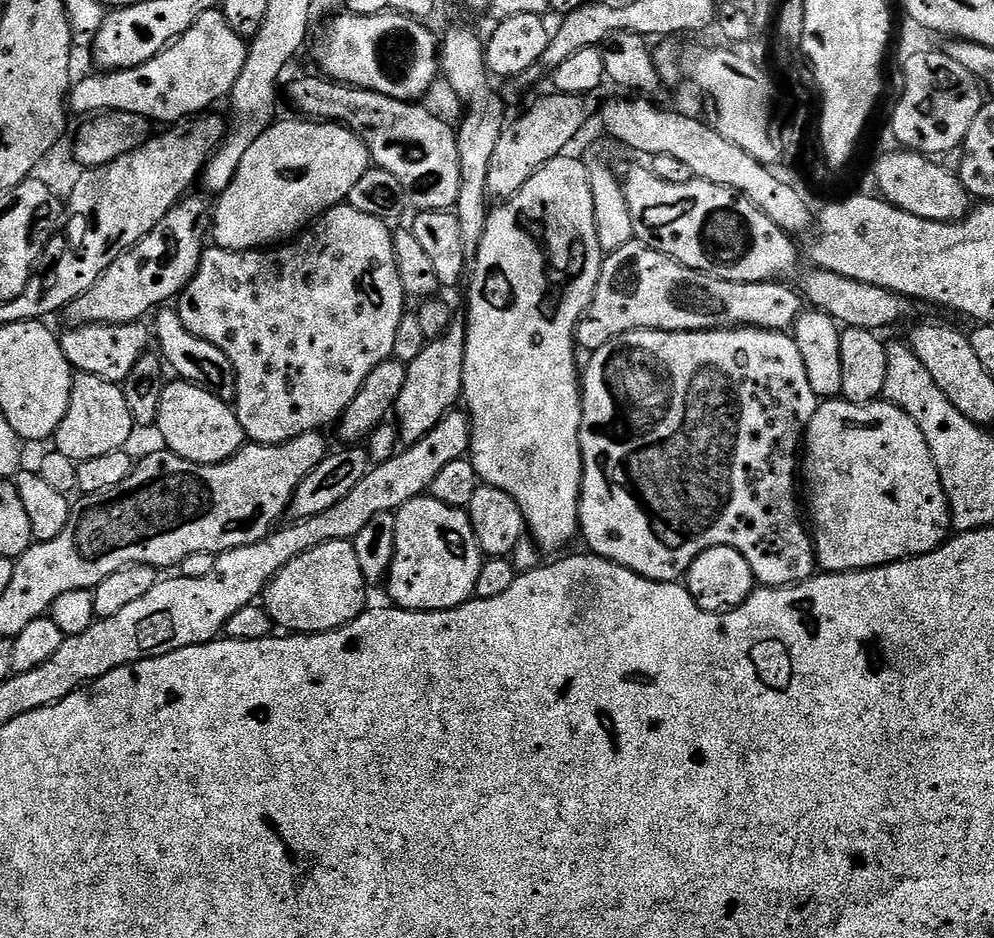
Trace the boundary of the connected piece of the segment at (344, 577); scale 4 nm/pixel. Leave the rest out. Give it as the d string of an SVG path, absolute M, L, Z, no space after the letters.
M350 540L326 542L285 566L272 581L262 597L262 607L267 610L277 629L288 634L319 634L332 632L335 628L346 626L351 620L357 620L369 603L366 581L362 566L358 566L356 546Z

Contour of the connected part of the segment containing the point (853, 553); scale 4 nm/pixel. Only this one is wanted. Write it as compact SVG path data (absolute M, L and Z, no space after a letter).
M828 398L817 407L814 418L808 424L802 445L802 480L808 483L808 504L812 507L810 528L814 533L816 563L825 573L829 572L861 572L863 568L880 568L884 564L893 564L899 560L909 560L922 554L930 554L949 539L952 528L952 510L948 506L948 495L942 486L942 478L938 474L938 466L934 466L934 458L930 454L930 446L926 446L926 438L922 438L922 430L918 430L918 422L910 418L898 406L889 404L881 398L871 404L855 404L843 398Z

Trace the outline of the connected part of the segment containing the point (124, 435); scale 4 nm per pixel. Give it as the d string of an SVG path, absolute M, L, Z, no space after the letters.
M76 372L72 378L66 418L62 418L54 437L55 451L66 454L66 458L77 462L86 458L98 458L102 454L114 454L125 447L124 443L131 438L132 431L132 415L130 406L126 406L123 387L94 374Z

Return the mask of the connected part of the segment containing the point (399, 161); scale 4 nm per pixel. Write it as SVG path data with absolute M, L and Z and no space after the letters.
M315 74L316 76L304 76L301 80L296 80L288 88L288 96L292 99L292 104L297 108L299 115L304 118L311 118L321 122L331 122L334 124L343 124L344 127L351 129L352 132L358 133L363 140L368 143L368 152L372 155L372 163L377 168L386 170L390 174L394 174L394 178L398 178L398 182L402 182L407 199L410 201L413 209L421 212L429 212L430 210L442 210L447 212L455 209L458 202L458 190L462 186L462 166L460 165L460 159L458 158L458 142L456 141L457 129L452 128L443 120L440 116L435 116L428 108L423 108L423 103L409 102L406 100L399 100L398 98L390 98L386 94L378 94L377 92L371 92L365 88L353 88L350 84L342 84L331 78L325 78L323 75Z

